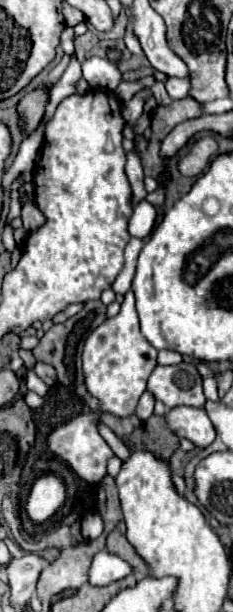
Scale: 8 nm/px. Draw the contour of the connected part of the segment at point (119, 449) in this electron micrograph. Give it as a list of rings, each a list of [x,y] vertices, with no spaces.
[[[101,424],[101,426],[99,426],[99,432],[101,432],[101,434],[103,434],[103,438],[107,440],[107,444],[113,448],[115,456],[117,456],[117,458],[121,458],[121,462],[125,462],[125,460],[129,458],[129,454],[131,454],[131,452],[129,452],[129,448],[127,448],[127,446],[125,446],[125,444],[123,444],[123,442],[121,442],[121,440],[119,440],[119,438],[117,438],[117,436],[115,436],[115,434],[105,426],[105,424]]]

